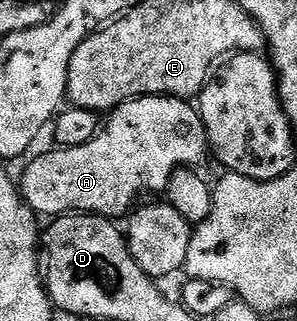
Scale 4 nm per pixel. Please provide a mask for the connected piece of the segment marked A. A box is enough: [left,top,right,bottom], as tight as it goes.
[19,96,207,218]

